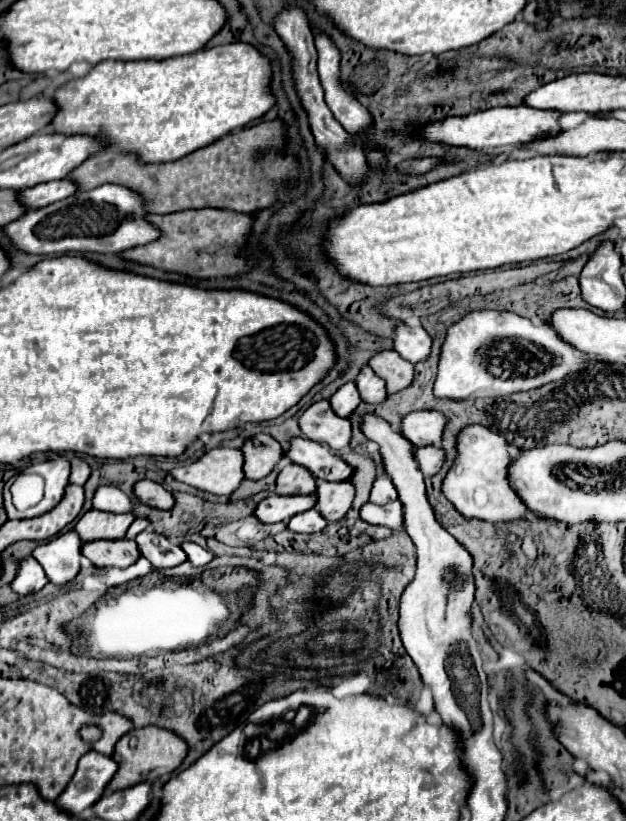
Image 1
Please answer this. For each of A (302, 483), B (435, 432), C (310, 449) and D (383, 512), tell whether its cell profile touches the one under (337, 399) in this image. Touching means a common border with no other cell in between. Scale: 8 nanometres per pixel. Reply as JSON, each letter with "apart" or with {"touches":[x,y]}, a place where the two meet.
{"A":"apart","B":"apart","C":"apart","D":"apart"}

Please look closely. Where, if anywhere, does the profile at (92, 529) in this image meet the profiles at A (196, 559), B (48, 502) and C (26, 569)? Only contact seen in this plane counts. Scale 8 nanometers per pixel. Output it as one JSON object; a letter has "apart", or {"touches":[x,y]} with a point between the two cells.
{"A":"apart","B":"apart","C":"apart"}

